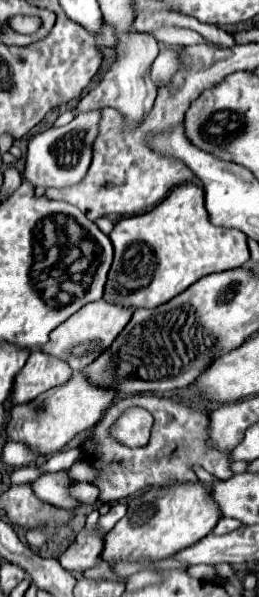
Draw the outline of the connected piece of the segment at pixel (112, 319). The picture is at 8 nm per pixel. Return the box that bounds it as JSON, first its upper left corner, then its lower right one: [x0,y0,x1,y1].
[42,299,134,371]

